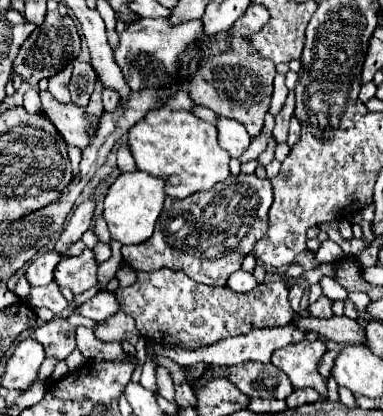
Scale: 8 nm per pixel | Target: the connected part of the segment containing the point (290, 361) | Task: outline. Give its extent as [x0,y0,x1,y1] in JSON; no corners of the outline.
[272,340,328,400]

